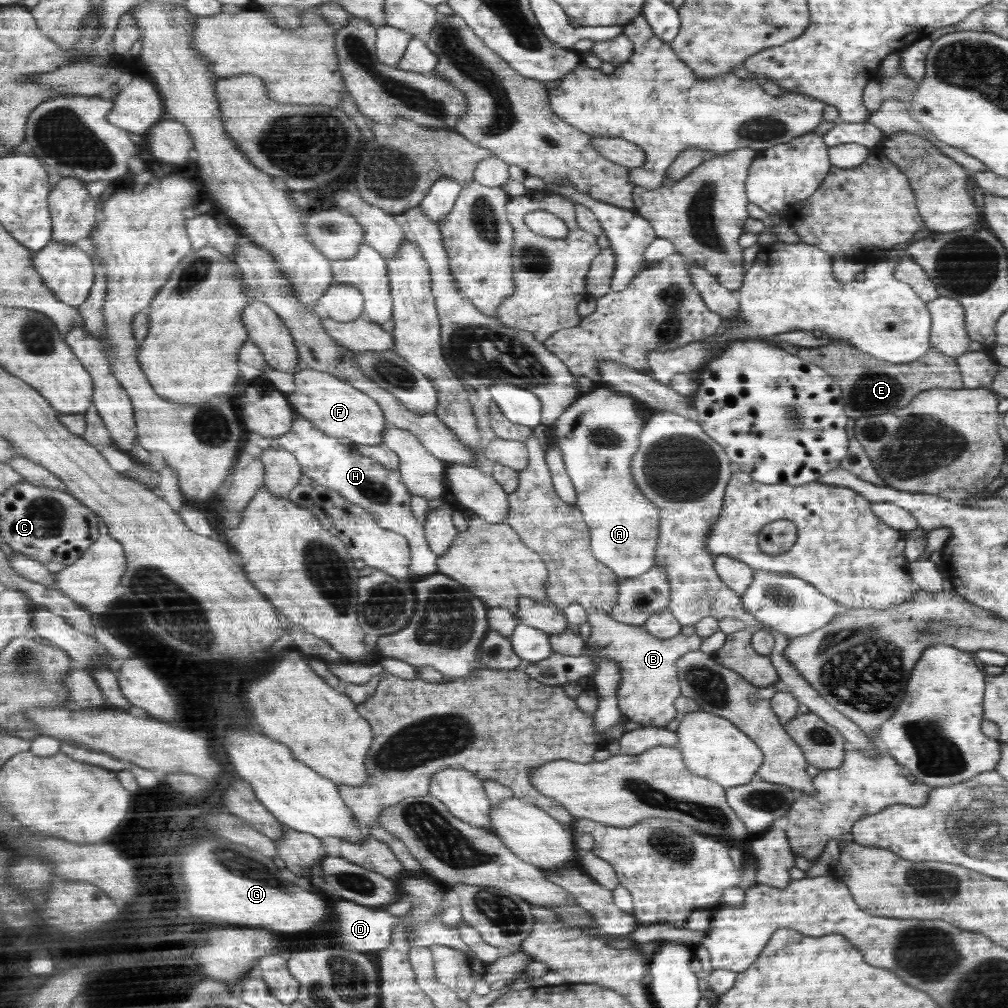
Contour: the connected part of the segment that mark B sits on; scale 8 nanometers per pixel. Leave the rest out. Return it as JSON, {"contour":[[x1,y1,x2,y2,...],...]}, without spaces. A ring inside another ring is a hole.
{"contour":[[600,609,588,611,587,624,590,625,590,636,585,642,584,654,596,664,599,664,602,659,612,659,620,664,620,686,616,692,616,699,618,699,621,714,632,722,641,723,643,727,664,727,675,718,679,718,678,708,675,707,675,702,682,696,682,685,678,676,678,661,686,653,698,650,702,645,703,638,695,633,682,635,679,631,676,636,666,640,656,638,643,626,618,622,610,614,607,615]]}

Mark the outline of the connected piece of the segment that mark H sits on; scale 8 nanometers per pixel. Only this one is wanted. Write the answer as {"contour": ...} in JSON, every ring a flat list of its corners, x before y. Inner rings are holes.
{"contour":[[299,417,293,420,290,430,282,436,272,437,271,447,287,450,295,455,303,466,303,474,309,476,322,486,335,490,345,499,350,500,369,511,381,527,404,535,409,542,411,551,410,567,414,571,412,580,415,582,437,572,438,555,427,541,424,526,415,517,411,509,413,495,399,471,390,471,356,450,356,446,346,447,332,435,324,434,311,419]]}

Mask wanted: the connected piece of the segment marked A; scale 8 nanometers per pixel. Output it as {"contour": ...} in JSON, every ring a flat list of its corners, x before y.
{"contour":[[595,386,592,391,579,395,574,402,550,425,550,435,563,451,563,462,577,492,575,505,582,510,590,527,591,549,600,562,625,579,640,577,654,568,659,544,660,513,658,507,636,486,631,473,632,458,639,449,640,433,646,424,635,397,614,388]]}

